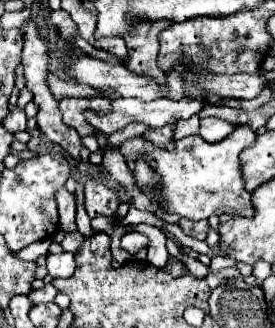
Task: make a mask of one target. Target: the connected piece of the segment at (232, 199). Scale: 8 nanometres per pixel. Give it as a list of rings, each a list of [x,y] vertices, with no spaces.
[[[236,126],[234,132],[222,142],[208,144],[200,136],[188,136],[174,142],[172,150],[160,148],[144,138],[126,140],[120,150],[128,162],[136,158],[136,152],[142,152],[144,160],[160,174],[162,178],[162,202],[164,208],[172,214],[178,214],[188,220],[202,220],[210,216],[230,214],[230,216],[254,216],[250,192],[244,186],[240,152],[246,146],[256,144],[256,132],[250,126]]]

